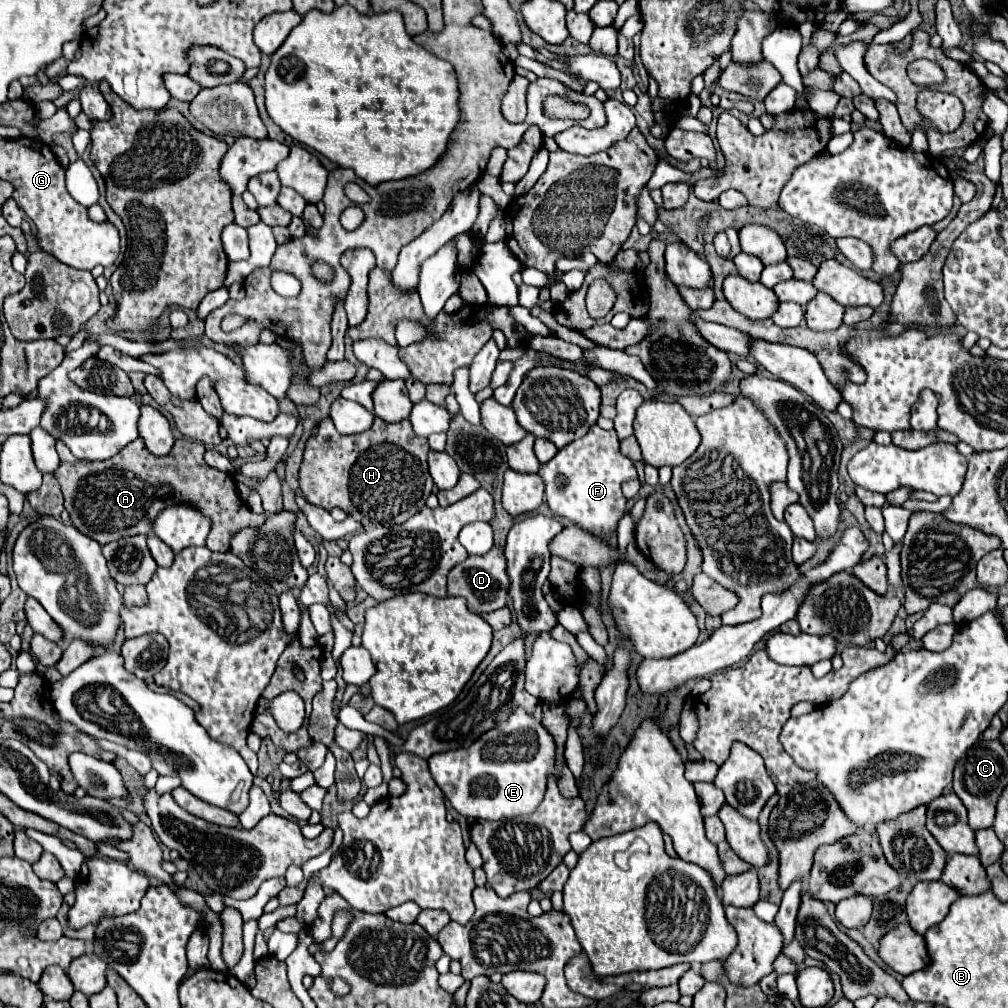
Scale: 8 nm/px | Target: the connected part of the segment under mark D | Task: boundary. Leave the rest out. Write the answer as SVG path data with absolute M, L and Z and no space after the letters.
M494 545L486 555L470 555L466 561L458 563L448 575L448 595L458 595L468 601L468 609L472 613L486 613L496 611L506 605L510 589L510 577L506 575L506 557L504 549Z

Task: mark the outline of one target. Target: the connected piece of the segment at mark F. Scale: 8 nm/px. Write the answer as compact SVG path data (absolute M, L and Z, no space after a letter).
M594 425L584 437L562 447L554 459L538 471L546 485L546 501L554 515L574 521L582 529L608 541L612 529L626 513L626 497L620 491L622 481L636 479L636 469L630 459L620 453L616 431L604 431Z

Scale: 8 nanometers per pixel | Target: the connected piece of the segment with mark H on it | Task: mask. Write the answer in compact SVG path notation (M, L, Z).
M330 417L322 419L318 425L318 435L310 437L304 449L304 461L300 467L300 487L306 499L312 505L324 507L326 511L340 507L354 519L358 519L364 527L378 527L378 525L398 525L416 515L424 505L428 495L432 493L432 477L428 473L428 439L416 437L410 421L402 423L386 423L376 417L374 425L358 435L340 435Z

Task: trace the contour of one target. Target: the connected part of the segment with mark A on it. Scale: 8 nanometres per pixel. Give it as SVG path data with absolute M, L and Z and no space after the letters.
M140 437L106 461L78 459L62 441L56 443L56 451L60 455L60 467L54 471L54 477L60 481L64 507L74 527L100 545L130 535L148 535L156 515L178 503L190 503L196 511L210 517L212 529L206 547L218 553L228 551L230 537L236 531L264 523L264 515L252 513L238 495L234 475L218 471L204 461L206 447L198 441L176 439L166 457L154 457Z

